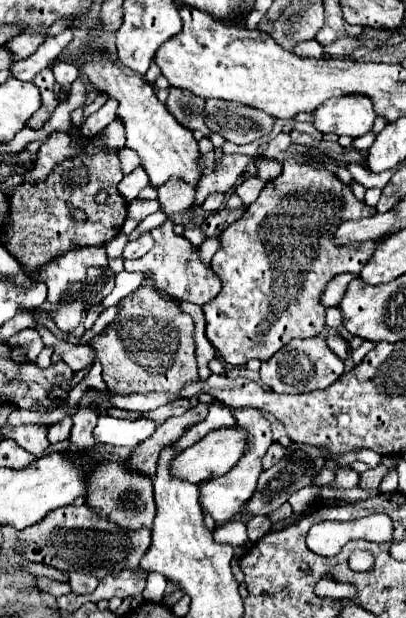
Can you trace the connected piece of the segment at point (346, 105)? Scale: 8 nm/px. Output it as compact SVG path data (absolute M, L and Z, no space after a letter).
M346 95L340 99L328 99L314 111L312 125L320 133L336 133L336 135L348 135L348 137L362 137L372 129L372 123L376 119L376 113L372 111L372 101L364 99L364 95Z

